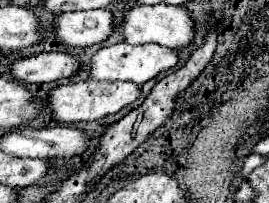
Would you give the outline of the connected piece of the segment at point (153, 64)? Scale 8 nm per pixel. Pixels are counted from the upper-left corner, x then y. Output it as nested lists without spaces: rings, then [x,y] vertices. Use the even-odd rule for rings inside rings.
[[[118,43],[110,47],[102,47],[90,65],[90,79],[96,81],[132,81],[136,85],[144,85],[146,81],[154,79],[156,75],[174,69],[178,65],[178,53],[174,49],[166,49],[160,45],[128,45]]]

